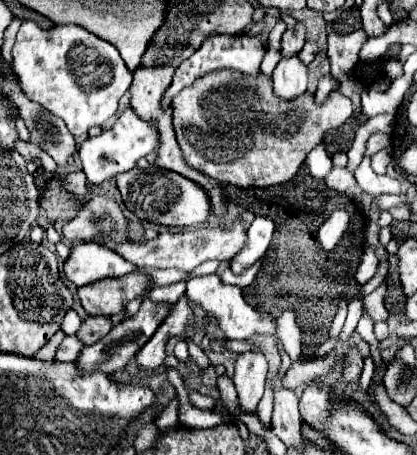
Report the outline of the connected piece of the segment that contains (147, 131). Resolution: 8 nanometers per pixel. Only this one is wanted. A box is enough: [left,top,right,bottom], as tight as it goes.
[78,108,160,184]

